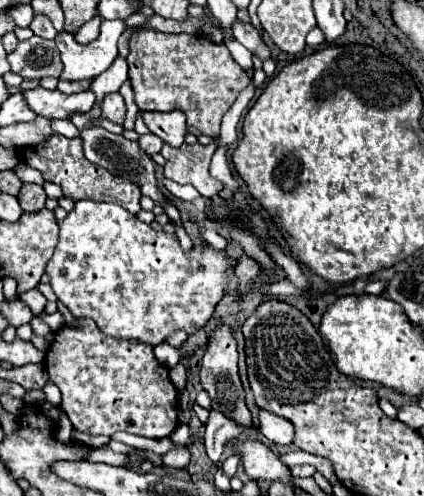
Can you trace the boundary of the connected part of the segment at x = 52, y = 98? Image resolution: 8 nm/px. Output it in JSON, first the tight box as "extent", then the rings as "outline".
{"extent":[22,87,94,119],"outline":[[[44,87],[26,89],[22,91],[22,97],[36,115],[48,117],[48,119],[66,119],[72,111],[84,113],[94,103],[94,95],[90,91],[82,91],[76,95],[64,95],[60,91],[50,91]]]}

